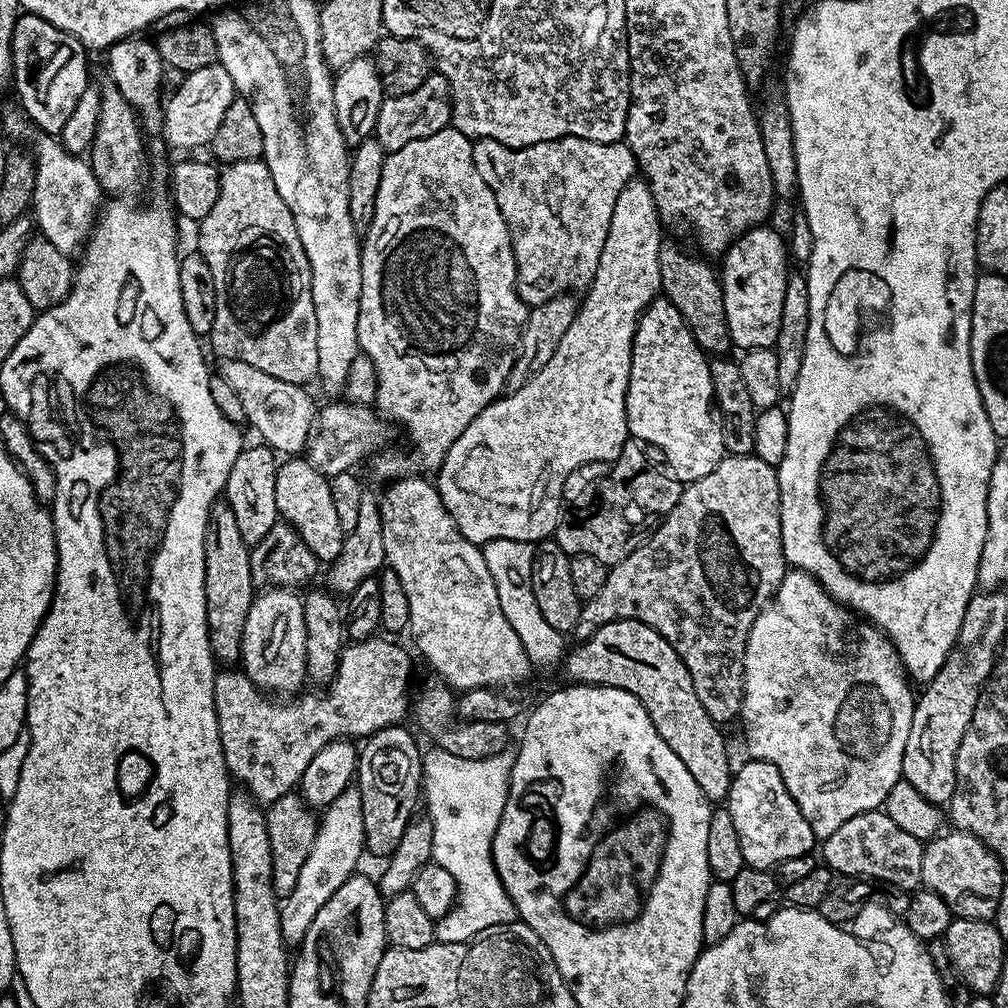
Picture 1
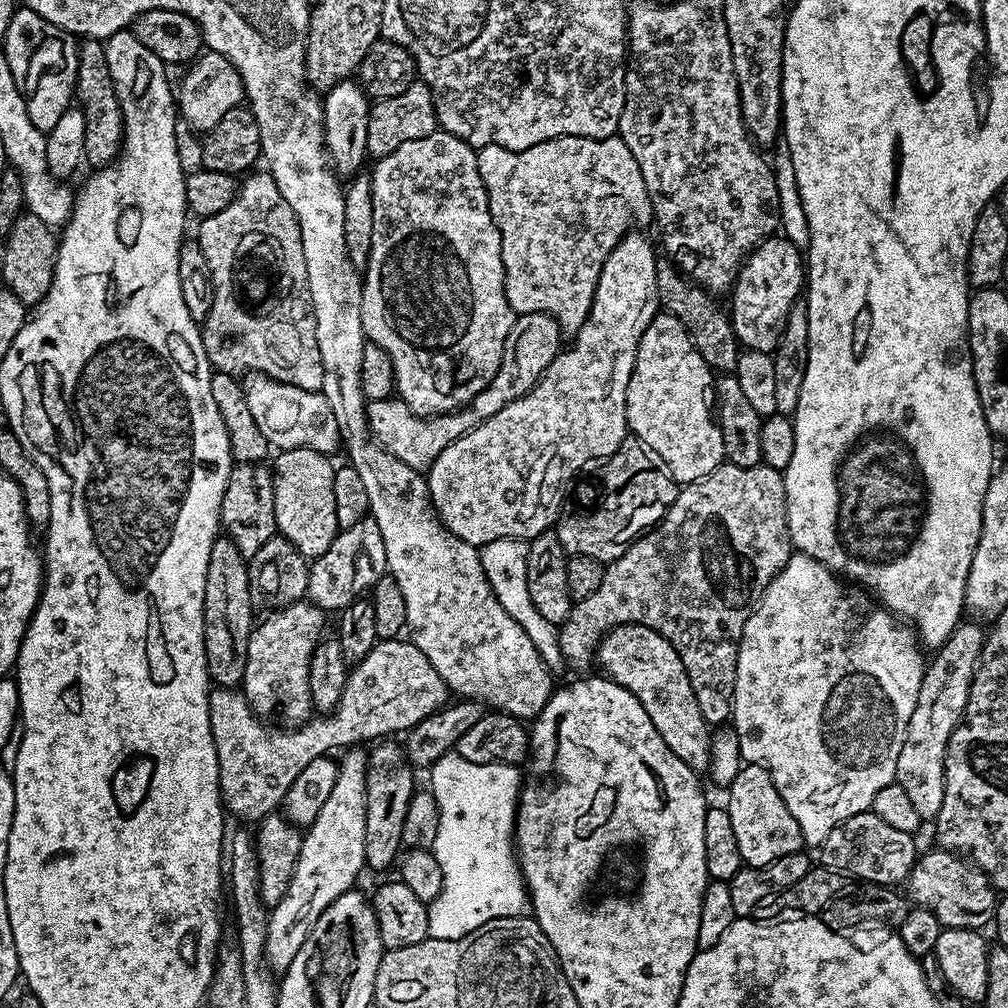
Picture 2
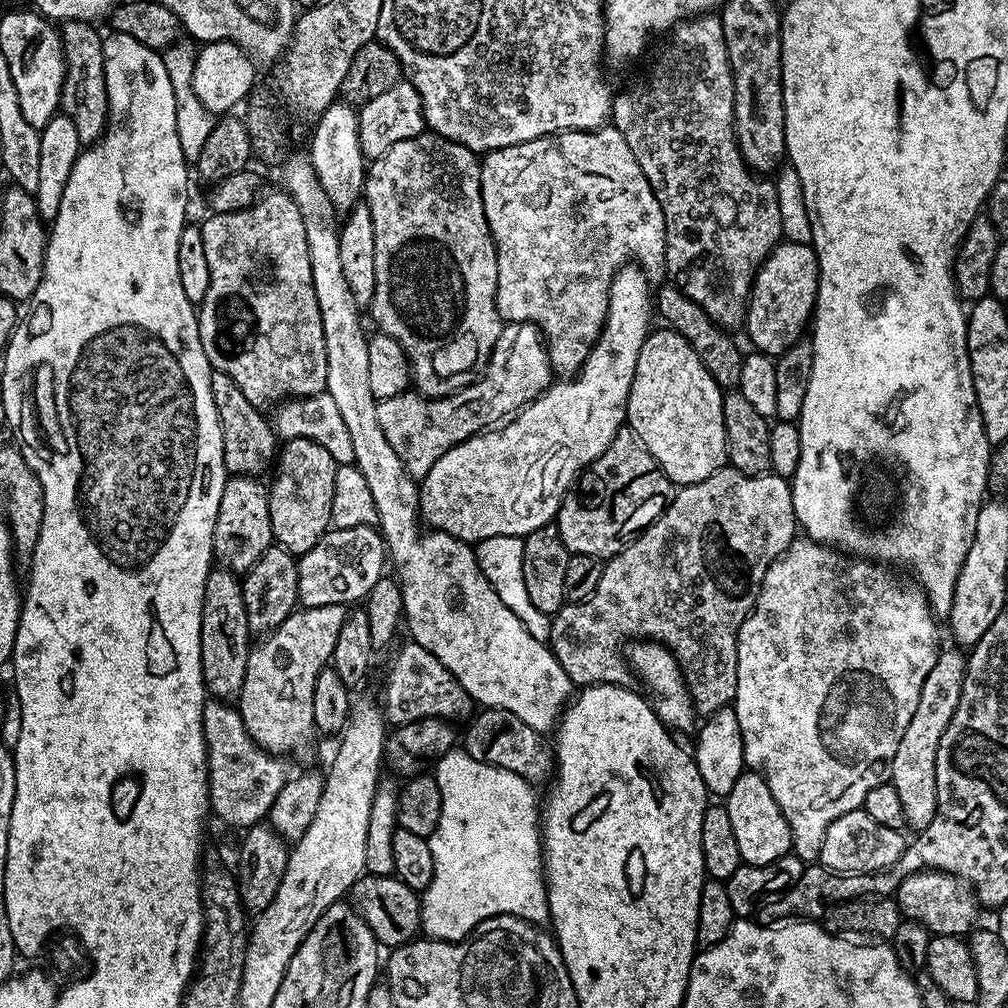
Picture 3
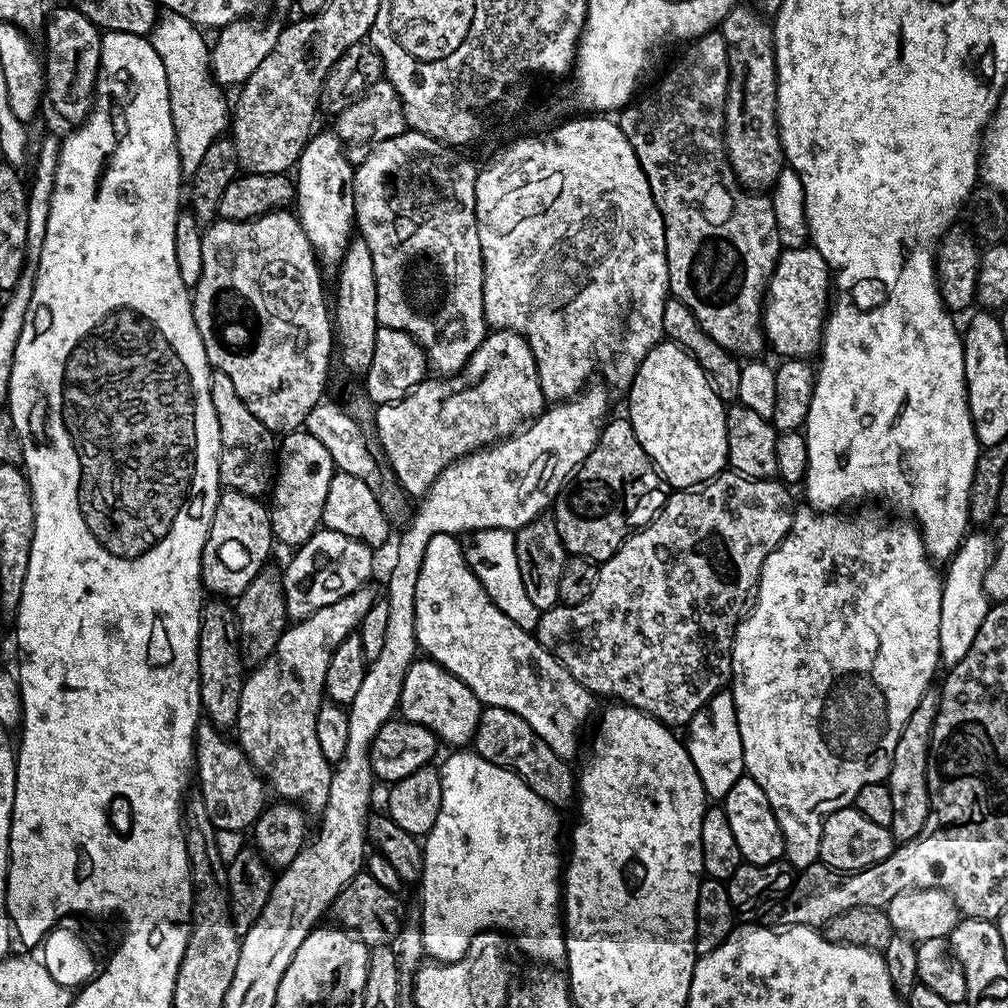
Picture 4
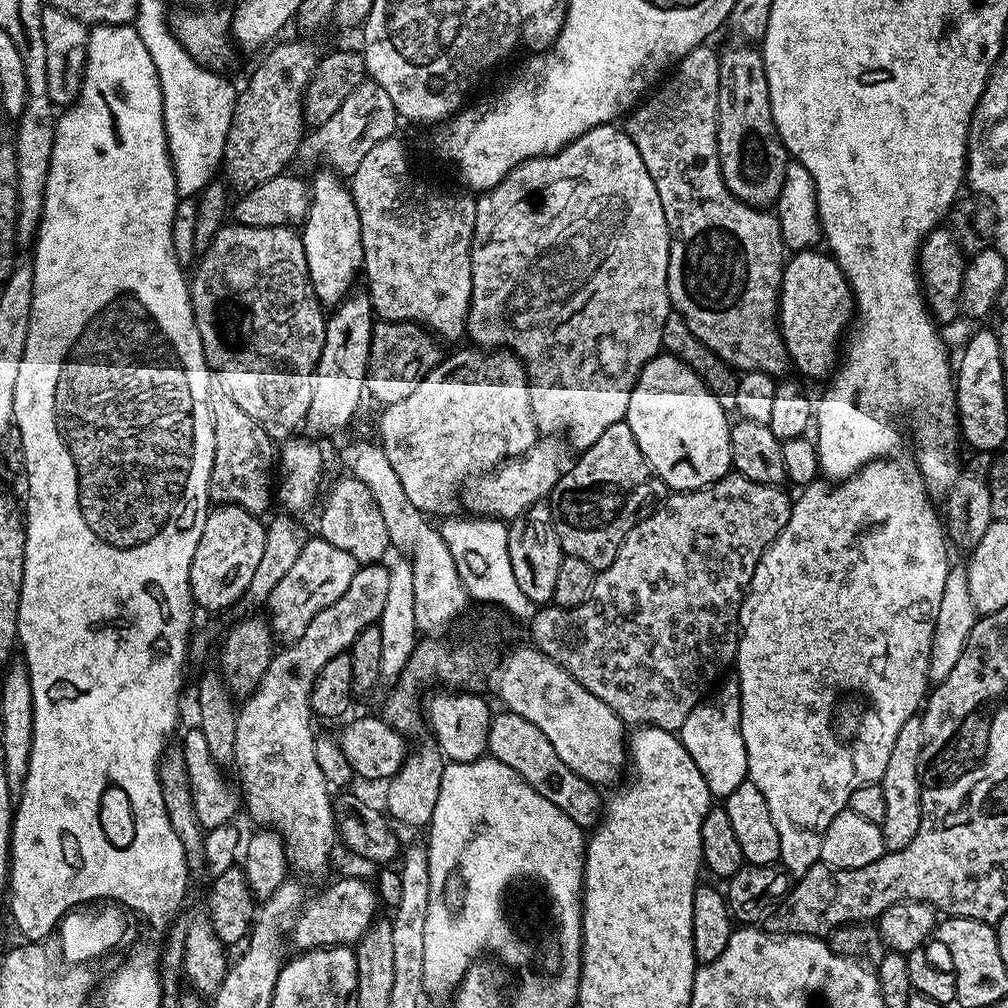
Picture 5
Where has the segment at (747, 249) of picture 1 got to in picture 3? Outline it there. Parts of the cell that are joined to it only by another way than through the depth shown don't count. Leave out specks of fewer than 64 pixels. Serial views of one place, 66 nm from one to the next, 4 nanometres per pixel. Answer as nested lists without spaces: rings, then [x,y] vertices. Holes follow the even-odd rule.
[[[781,242],[756,271],[752,292],[748,295],[748,313],[743,327],[748,328],[748,340],[755,351],[779,358],[805,335],[816,311],[816,295],[820,271],[816,250],[811,244]]]

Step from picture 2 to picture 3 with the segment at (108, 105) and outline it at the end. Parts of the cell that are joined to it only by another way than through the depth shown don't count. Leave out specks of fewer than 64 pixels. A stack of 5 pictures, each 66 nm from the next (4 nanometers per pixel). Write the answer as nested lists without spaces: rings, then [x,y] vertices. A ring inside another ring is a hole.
[[[66,20],[59,25],[60,41],[64,47],[64,81],[60,95],[60,112],[68,116],[78,129],[81,145],[96,143],[108,127],[108,95],[104,77],[105,37],[95,23],[87,20]]]

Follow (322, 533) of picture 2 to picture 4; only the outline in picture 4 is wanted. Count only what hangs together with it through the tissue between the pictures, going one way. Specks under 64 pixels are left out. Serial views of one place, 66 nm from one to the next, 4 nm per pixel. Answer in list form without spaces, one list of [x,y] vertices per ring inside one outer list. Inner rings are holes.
[[[299,428],[293,432],[285,433],[281,437],[277,447],[277,467],[274,473],[273,486],[270,490],[272,502],[270,500],[268,504],[273,537],[279,543],[281,541],[290,546],[289,548],[300,547],[309,540],[321,525],[322,510],[325,509],[326,495],[330,488],[330,479],[333,478],[335,471],[336,467],[328,449],[315,436],[312,436],[310,432]]]

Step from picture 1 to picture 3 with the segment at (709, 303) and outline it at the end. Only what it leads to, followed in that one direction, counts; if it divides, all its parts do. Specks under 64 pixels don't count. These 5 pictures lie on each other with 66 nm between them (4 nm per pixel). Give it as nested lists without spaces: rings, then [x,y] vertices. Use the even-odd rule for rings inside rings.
[[[664,282],[659,288],[660,293],[655,293],[654,296],[654,308],[659,319],[661,316],[664,319],[661,321],[667,327],[673,328],[678,334],[682,334],[682,338],[686,338],[686,342],[690,342],[694,354],[702,358],[702,366],[710,370],[710,378],[714,378],[716,385],[722,390],[739,389],[745,353],[740,352],[739,346],[732,341],[733,335],[712,321],[706,310],[702,310],[702,306],[698,306],[698,302],[691,300],[681,288],[676,287],[675,283]]]

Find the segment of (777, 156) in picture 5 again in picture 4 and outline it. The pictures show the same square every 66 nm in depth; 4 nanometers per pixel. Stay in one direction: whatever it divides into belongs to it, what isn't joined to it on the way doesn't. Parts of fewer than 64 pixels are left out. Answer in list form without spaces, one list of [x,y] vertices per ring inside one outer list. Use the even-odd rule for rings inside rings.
[[[737,6],[718,31],[728,43],[728,89],[724,107],[724,145],[728,161],[740,184],[763,193],[771,189],[786,167],[784,150],[780,146],[780,127],[776,121],[772,24],[755,7]]]

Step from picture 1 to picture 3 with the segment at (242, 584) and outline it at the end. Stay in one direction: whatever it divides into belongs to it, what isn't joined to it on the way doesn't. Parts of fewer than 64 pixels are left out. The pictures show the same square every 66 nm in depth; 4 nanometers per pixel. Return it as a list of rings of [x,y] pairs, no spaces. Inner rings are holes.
[[[225,568],[211,569],[203,588],[202,628],[199,645],[202,649],[202,670],[205,691],[226,704],[237,701],[246,676],[246,662],[251,651],[252,633],[243,600],[239,577]]]

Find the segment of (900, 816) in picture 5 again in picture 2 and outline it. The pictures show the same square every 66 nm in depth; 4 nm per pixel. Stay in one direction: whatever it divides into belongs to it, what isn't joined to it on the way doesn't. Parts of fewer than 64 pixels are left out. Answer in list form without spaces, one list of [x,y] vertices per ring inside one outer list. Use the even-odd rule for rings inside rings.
[[[961,622],[950,634],[946,643],[935,649],[936,656],[927,661],[922,678],[922,690],[918,690],[918,702],[914,706],[914,714],[910,714],[910,726],[906,730],[906,742],[902,742],[902,754],[898,754],[898,770],[896,771],[895,783],[906,790],[914,810],[918,810],[921,821],[935,821],[936,816],[942,810],[942,802],[946,794],[946,778],[944,777],[944,759],[946,758],[946,746],[950,734],[960,725],[960,719],[964,717],[966,702],[970,698],[970,686],[980,664],[980,655],[986,635],[985,629],[979,623],[967,624]]]

